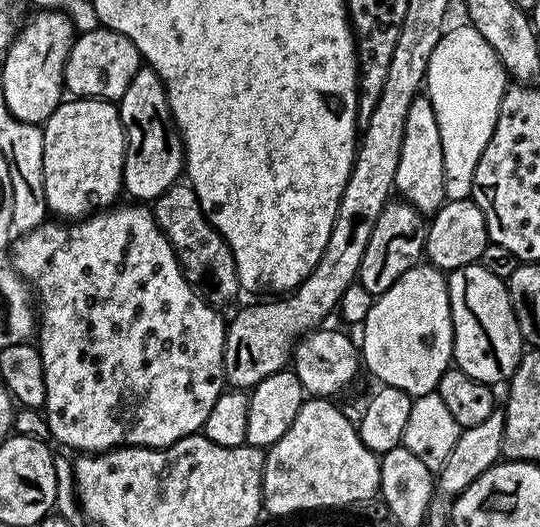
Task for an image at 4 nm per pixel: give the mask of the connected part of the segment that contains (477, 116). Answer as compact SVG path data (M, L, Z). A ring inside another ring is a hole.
M461 23L457 29L449 28L441 37L434 55L430 55L426 96L438 115L438 131L442 131L442 159L444 160L444 196L449 201L471 198L474 171L482 151L486 151L488 135L494 131L496 106L502 99L510 78L502 63L478 35L474 26Z

